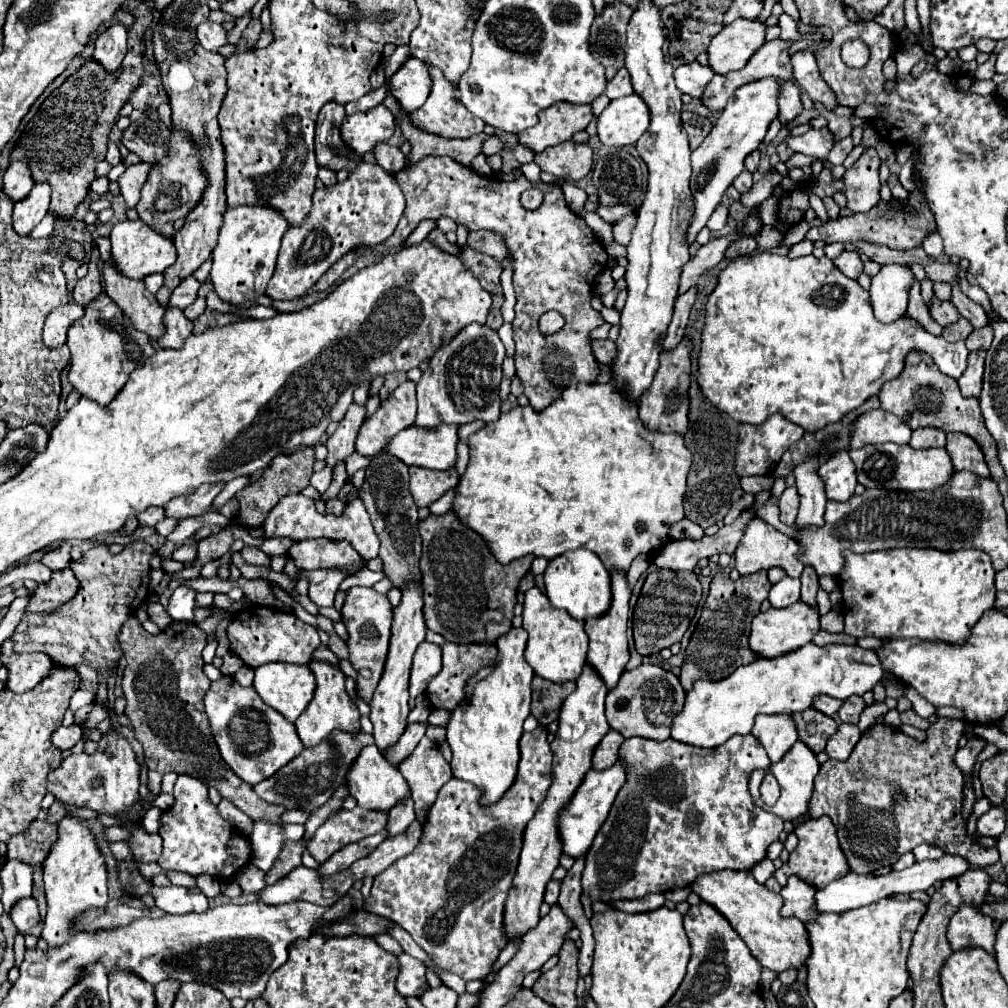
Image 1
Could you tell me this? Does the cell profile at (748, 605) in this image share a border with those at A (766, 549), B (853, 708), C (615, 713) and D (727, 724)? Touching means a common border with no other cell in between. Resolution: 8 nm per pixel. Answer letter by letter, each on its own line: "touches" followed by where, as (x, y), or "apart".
A: touches (755, 571)
B: apart
C: touches (681, 684)
D: touches (723, 677)

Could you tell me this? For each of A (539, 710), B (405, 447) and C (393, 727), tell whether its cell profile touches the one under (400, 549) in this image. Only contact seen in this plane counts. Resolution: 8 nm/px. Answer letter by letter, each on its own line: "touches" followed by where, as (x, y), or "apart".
A: apart
B: touches (394, 457)
C: touches (410, 581)

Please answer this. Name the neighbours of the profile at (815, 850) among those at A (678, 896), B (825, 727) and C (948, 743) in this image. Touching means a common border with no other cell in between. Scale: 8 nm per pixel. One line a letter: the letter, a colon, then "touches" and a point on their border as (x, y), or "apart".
A: apart
B: apart
C: touches (836, 835)

